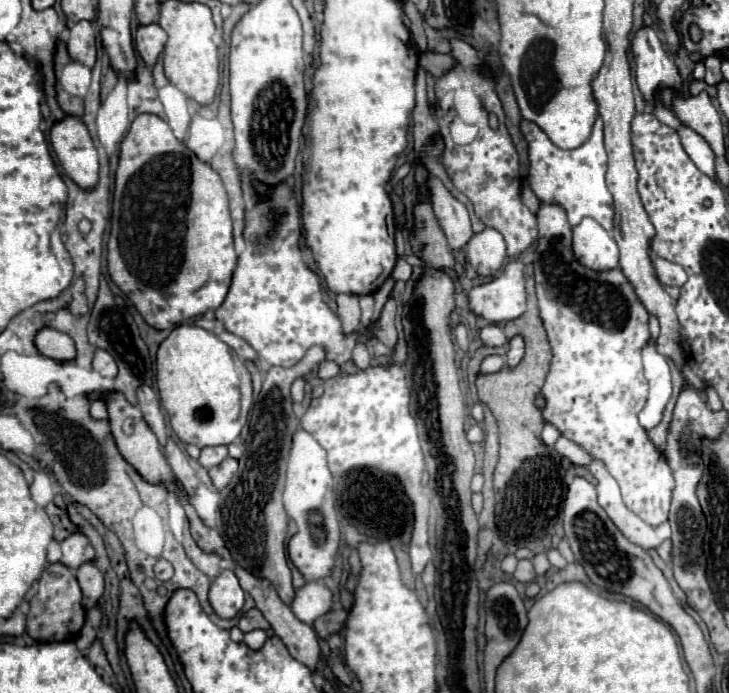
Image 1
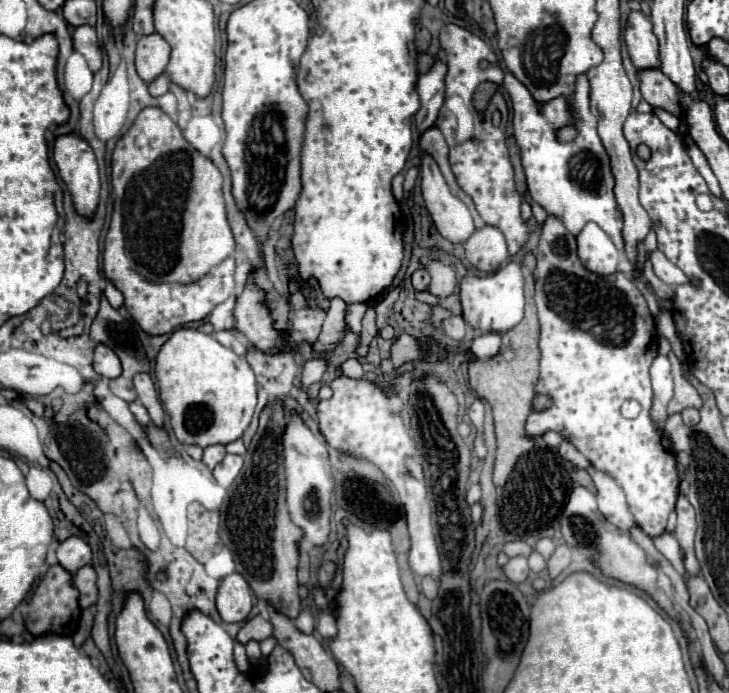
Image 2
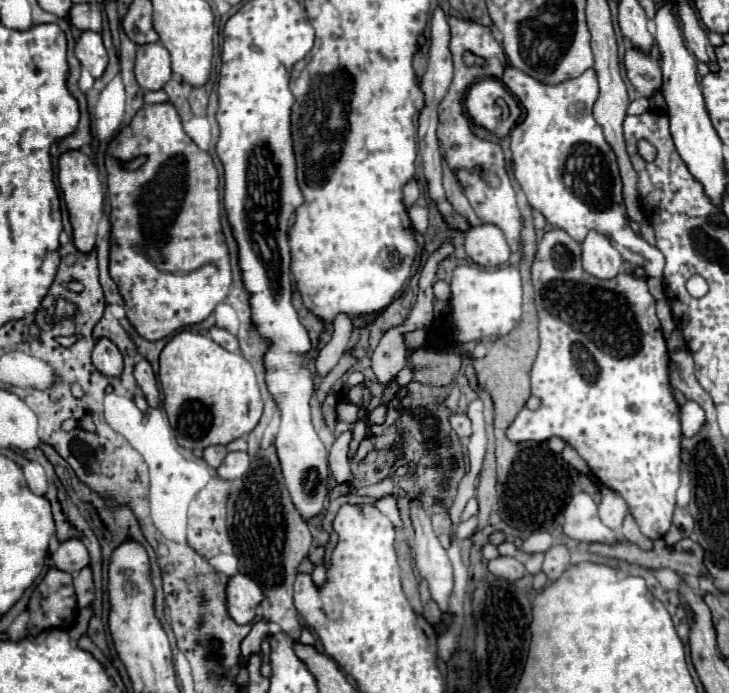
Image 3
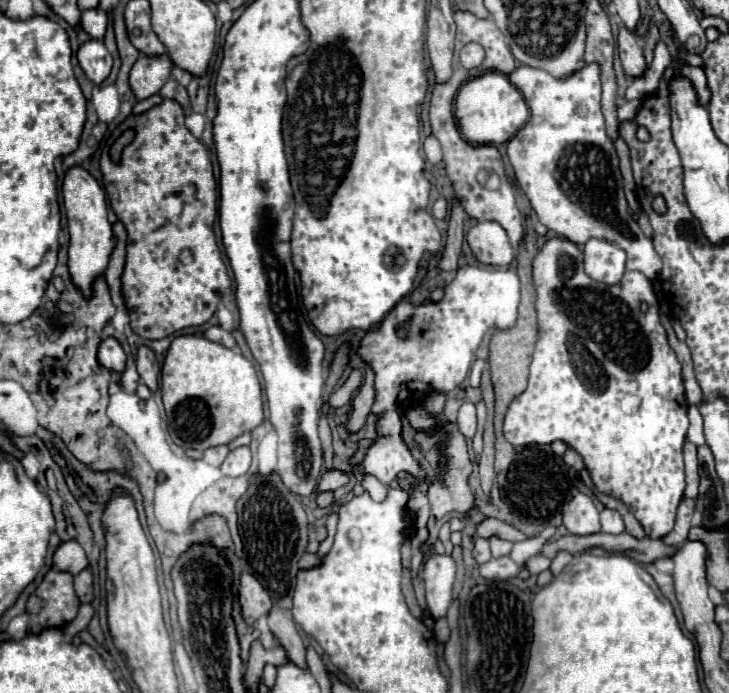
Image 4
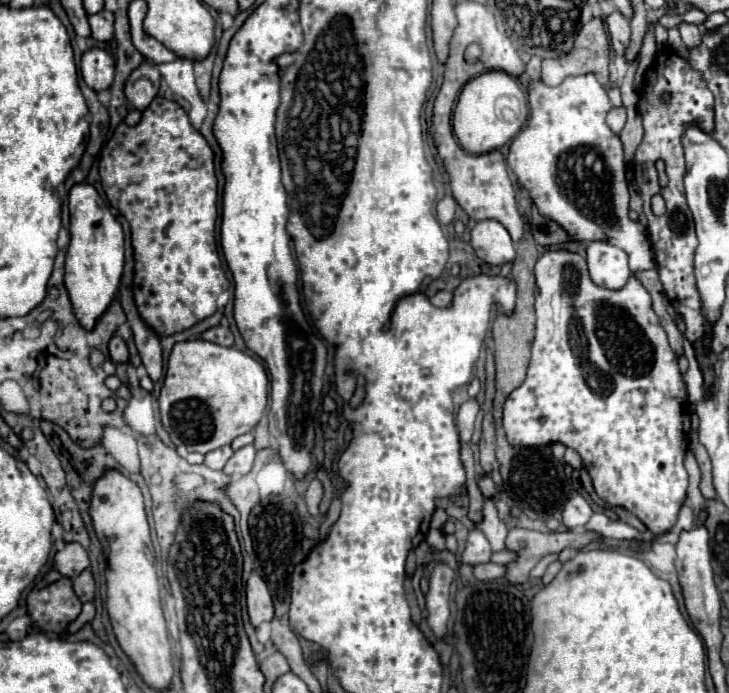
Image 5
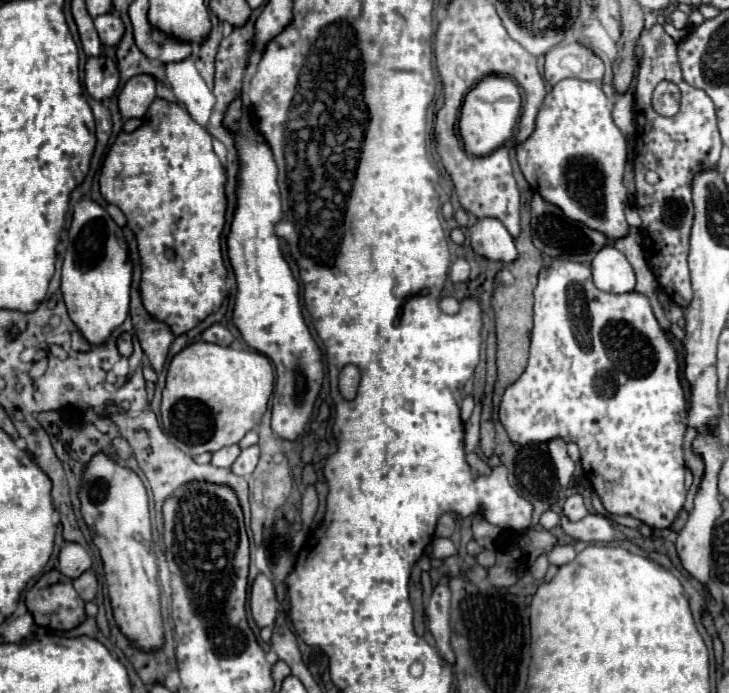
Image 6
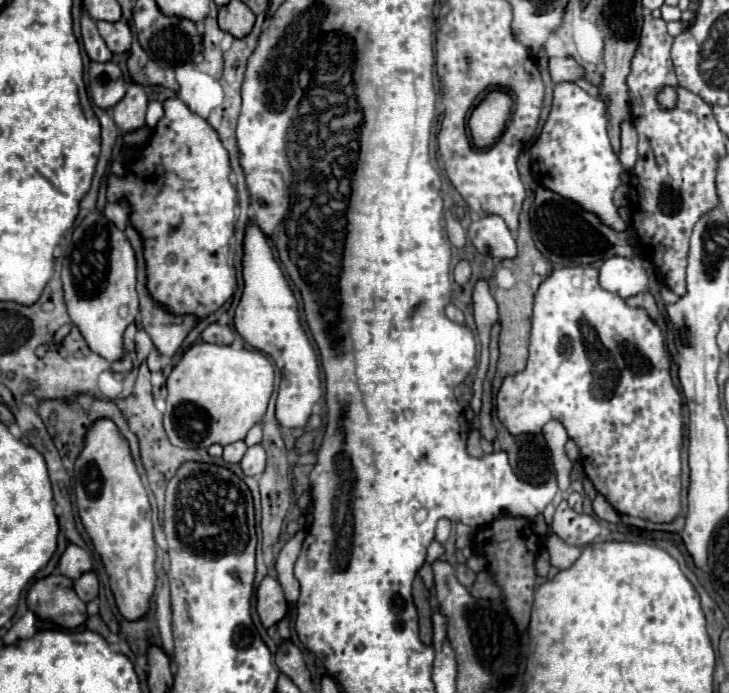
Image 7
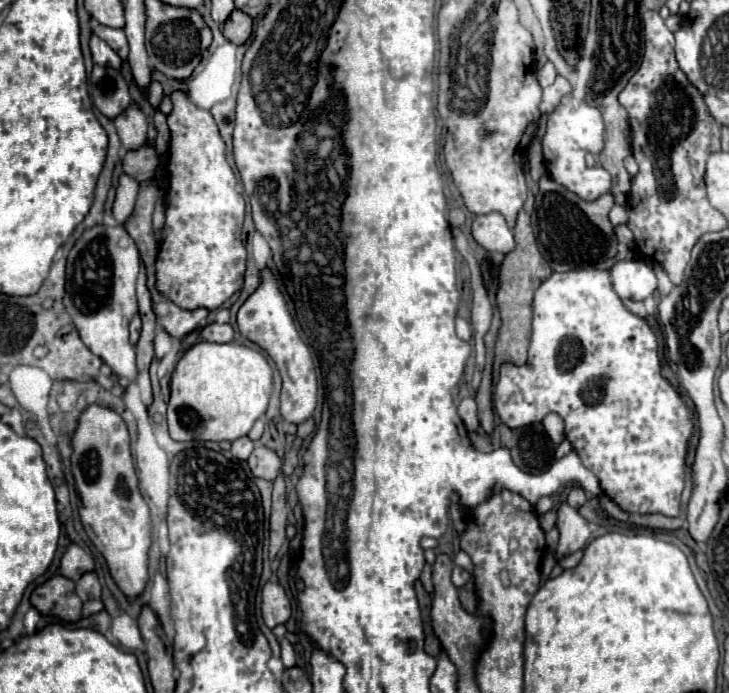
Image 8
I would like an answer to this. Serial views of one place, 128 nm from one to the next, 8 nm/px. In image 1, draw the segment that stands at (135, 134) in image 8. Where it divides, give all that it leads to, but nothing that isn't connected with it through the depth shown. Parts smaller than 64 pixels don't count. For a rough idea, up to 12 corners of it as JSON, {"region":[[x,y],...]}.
{"region":[[158,24],[140,26],[136,50],[154,66],[166,44]]}

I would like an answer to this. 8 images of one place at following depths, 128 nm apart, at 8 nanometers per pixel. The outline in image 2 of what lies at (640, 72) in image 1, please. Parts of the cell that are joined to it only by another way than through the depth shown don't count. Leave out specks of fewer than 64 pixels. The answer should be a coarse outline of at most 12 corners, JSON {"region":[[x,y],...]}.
{"region":[[640,10],[628,14],[624,42],[638,70],[658,68],[658,40]]}

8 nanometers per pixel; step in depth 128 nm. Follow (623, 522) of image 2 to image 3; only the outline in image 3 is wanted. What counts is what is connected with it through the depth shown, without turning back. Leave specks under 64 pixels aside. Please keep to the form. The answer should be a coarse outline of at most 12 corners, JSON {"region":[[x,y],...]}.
{"region":[[600,486],[600,520],[618,532],[628,514],[620,494]]}

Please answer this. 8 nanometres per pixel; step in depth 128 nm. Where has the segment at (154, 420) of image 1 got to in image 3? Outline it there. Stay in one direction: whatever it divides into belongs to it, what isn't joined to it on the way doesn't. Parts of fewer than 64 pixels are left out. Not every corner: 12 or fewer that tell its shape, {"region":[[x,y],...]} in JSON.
{"region":[[146,358],[134,366],[140,390],[150,406],[158,406],[158,384]]}

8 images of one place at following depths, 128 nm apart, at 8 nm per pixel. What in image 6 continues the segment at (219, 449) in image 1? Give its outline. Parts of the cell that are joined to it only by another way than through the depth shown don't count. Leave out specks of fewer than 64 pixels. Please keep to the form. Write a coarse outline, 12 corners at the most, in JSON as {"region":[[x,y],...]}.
{"region":[[238,444],[214,452],[212,464],[230,468],[240,456]]}

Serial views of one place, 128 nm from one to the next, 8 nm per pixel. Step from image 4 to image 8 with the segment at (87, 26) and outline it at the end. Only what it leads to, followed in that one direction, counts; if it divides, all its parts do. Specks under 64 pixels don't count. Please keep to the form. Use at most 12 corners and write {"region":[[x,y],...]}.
{"region":[[94,26],[102,38],[122,60],[128,58],[126,34],[120,28]]}

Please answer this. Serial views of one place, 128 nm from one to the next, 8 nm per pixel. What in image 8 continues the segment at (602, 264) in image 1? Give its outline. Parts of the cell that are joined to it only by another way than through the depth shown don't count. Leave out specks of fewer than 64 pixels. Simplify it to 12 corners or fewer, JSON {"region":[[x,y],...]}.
{"region":[[640,260],[616,262],[612,286],[624,298],[646,300],[658,288]]}

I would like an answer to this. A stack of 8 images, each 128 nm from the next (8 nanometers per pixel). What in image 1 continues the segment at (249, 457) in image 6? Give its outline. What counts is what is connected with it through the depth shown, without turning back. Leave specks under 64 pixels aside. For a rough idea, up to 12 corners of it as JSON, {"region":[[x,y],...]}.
{"region":[[226,458],[210,468],[210,478],[218,490],[230,482],[238,470],[236,458]]}

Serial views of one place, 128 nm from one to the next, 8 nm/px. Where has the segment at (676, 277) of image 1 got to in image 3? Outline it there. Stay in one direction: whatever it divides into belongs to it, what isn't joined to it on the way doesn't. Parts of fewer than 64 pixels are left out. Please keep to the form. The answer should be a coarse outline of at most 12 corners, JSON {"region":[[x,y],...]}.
{"region":[[514,66],[514,176],[550,226],[608,236],[660,278],[630,228],[588,68],[552,86]]}

